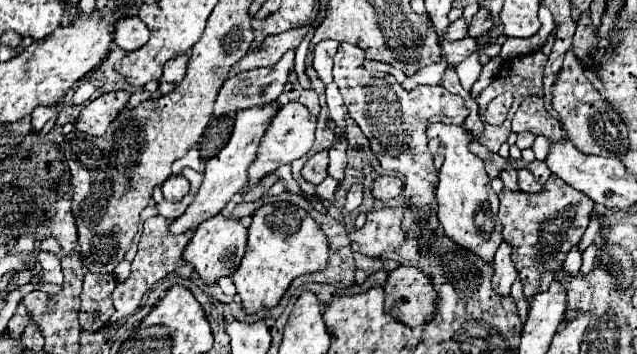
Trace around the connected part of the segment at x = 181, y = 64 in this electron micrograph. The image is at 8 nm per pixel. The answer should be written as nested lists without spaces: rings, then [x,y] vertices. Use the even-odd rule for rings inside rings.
[[[176,55],[164,65],[164,75],[158,81],[158,95],[170,93],[182,81],[186,73],[186,63],[188,63],[188,55]]]

